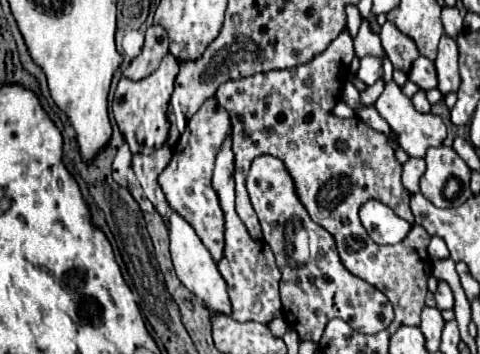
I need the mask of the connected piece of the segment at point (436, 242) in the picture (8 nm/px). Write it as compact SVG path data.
M433 237L433 239L431 239L431 243L429 243L429 247L427 247L427 253L429 253L429 259L431 259L431 261L449 257L447 247L445 247L445 243L443 243L439 237Z

